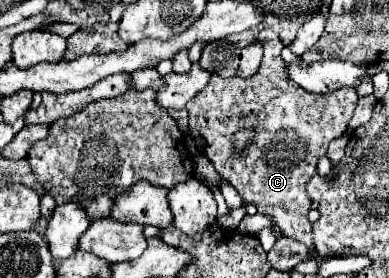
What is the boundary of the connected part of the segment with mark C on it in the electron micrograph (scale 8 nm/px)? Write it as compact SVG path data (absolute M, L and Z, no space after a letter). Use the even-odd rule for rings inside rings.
M262 29L256 41L264 45L260 71L252 79L222 79L212 75L200 95L186 105L189 133L192 137L202 137L198 147L244 201L252 201L258 213L272 217L284 237L292 237L304 243L308 251L314 251L312 225L306 217L312 203L306 193L306 183L316 175L318 159L326 155L328 143L346 131L358 95L352 87L322 95L296 87L284 71L280 57L284 45L278 35L272 29ZM240 129L254 129L256 137L248 149L236 153L234 133Z

